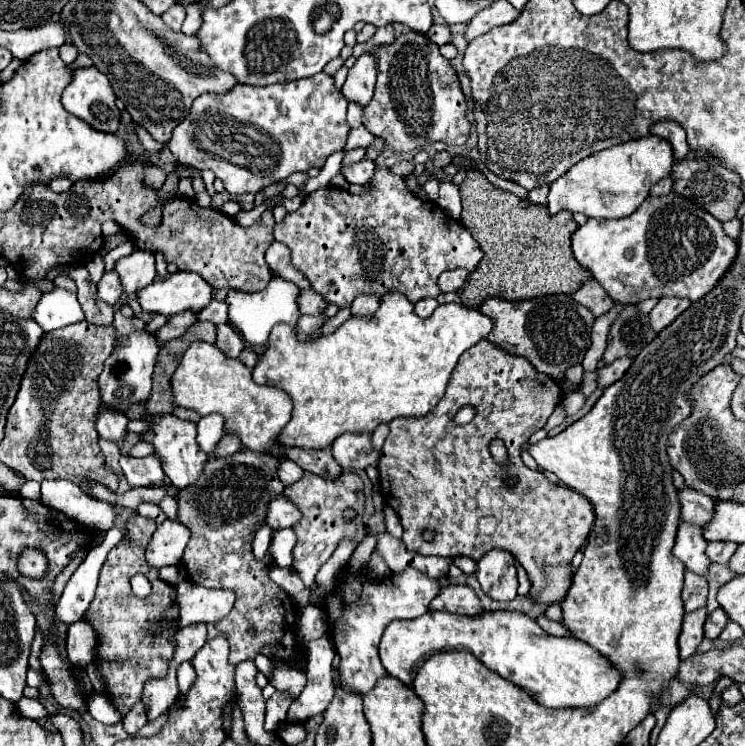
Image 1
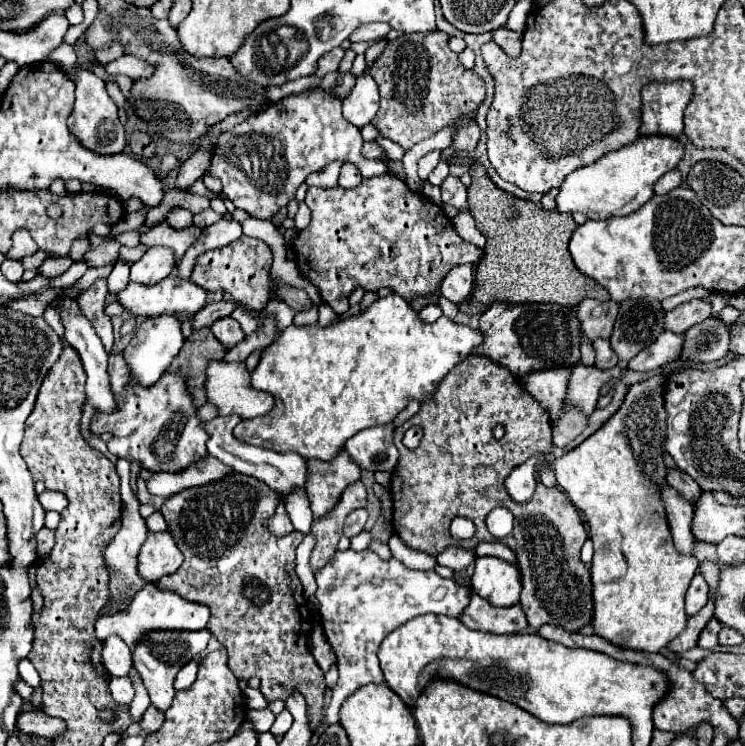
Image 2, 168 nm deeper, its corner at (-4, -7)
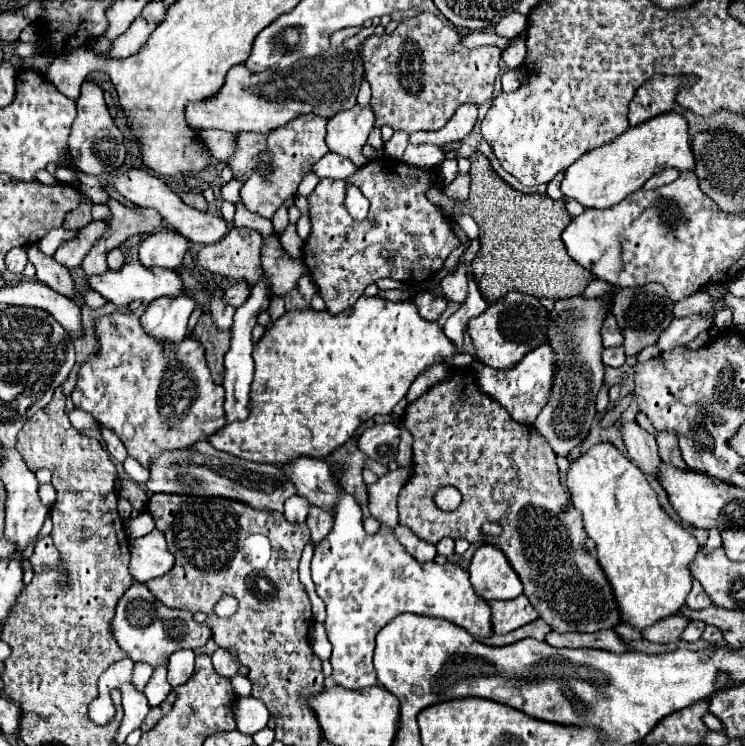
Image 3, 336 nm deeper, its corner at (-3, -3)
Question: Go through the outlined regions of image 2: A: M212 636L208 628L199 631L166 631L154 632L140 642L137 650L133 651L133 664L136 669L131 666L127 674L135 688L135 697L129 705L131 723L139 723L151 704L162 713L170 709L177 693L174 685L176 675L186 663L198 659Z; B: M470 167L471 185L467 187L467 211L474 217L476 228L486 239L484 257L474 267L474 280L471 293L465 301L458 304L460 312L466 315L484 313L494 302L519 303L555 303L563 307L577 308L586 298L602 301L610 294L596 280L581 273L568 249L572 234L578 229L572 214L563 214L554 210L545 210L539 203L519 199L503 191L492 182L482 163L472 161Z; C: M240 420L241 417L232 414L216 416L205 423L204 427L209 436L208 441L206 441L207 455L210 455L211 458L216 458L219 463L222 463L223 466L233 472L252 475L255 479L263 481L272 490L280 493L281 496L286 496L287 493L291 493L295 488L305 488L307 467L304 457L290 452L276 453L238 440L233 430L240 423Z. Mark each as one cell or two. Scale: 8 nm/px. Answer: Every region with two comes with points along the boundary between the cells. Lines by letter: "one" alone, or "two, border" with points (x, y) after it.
A: two, border (136, 668), (148, 698), (152, 703)
B: one
C: one

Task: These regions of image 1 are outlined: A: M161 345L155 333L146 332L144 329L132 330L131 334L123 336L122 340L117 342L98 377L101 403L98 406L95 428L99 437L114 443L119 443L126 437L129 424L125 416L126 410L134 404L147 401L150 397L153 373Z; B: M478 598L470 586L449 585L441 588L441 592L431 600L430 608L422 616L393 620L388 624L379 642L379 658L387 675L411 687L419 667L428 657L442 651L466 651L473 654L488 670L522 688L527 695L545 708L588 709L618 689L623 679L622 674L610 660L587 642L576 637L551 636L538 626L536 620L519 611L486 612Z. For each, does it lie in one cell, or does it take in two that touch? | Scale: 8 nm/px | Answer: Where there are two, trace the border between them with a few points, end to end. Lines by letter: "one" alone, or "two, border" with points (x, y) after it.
A: two, border (101, 403), (113, 409), (124, 413)
B: two, border (428, 609), (443, 610), (469, 616), (474, 616), (484, 611)

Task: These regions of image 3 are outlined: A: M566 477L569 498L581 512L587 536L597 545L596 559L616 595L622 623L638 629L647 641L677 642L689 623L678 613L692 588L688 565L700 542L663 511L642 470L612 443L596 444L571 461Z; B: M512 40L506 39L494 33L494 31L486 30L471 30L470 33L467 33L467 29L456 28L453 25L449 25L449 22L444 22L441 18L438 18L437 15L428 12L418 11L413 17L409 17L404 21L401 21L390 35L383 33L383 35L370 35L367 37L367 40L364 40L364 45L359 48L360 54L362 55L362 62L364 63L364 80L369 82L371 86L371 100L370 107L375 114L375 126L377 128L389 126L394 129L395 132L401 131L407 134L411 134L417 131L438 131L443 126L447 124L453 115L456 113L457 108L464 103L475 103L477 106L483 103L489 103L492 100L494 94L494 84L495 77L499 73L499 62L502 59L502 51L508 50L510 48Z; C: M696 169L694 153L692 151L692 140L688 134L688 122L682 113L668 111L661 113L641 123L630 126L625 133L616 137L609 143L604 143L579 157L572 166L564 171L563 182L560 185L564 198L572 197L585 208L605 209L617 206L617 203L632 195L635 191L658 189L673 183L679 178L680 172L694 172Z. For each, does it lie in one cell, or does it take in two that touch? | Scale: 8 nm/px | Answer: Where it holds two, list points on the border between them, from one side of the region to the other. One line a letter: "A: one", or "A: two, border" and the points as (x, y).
A: two, border (677, 614), (660, 618), (640, 631)
B: two, border (466, 32), (462, 41), (468, 47), (494, 45), (501, 52)
C: two, border (679, 172), (674, 167), (666, 167), (653, 174), (642, 185), (643, 187)

